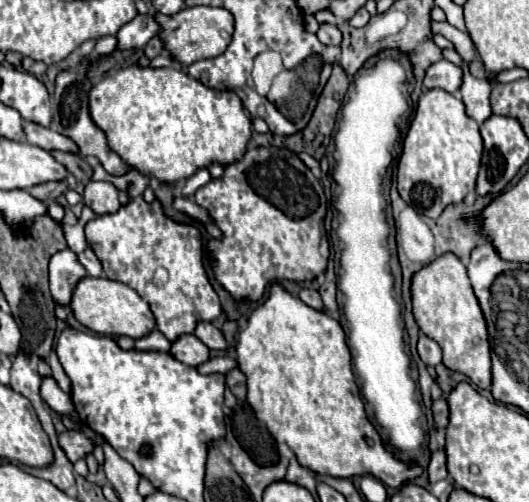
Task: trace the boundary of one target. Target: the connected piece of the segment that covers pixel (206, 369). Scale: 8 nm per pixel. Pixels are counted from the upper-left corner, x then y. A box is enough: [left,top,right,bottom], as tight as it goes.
[196,356,236,374]

